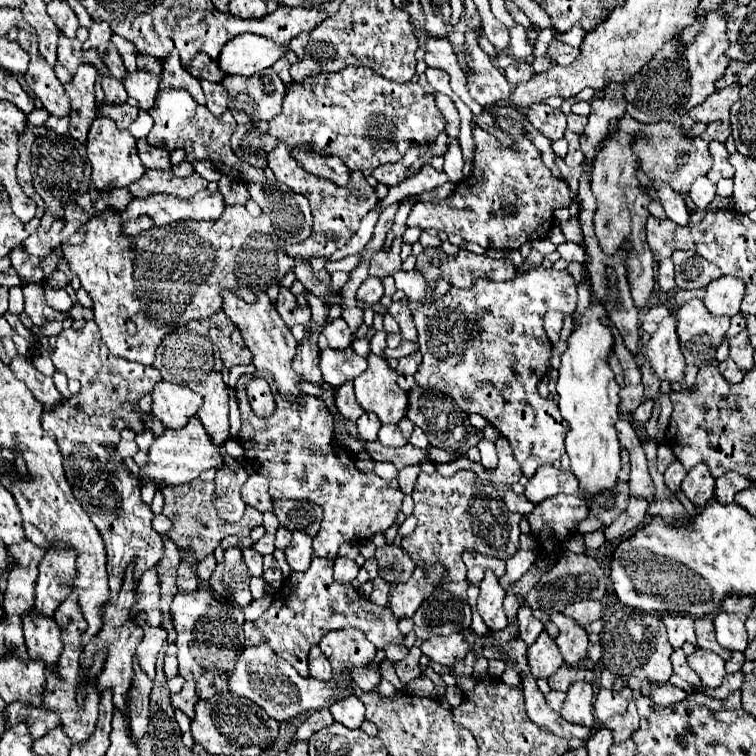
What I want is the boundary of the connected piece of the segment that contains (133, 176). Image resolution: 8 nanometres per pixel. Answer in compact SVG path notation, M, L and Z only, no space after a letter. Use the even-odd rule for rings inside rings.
M108 117L94 119L90 133L88 133L86 149L88 149L88 159L92 163L92 185L94 185L94 193L98 197L112 191L112 189L128 187L132 181L138 181L146 171L146 167L142 165L142 161L138 157L136 139L132 137L132 133L120 131L116 127L116 123Z

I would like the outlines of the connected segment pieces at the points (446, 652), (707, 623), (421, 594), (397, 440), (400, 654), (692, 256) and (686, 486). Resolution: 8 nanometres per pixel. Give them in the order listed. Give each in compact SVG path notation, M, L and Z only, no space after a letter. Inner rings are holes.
M448 635L448 637L432 637L432 639L424 641L420 649L422 649L424 657L428 657L440 665L452 667L454 663L462 661L468 655L470 645L462 635Z
M698 617L696 619L696 637L698 637L698 647L718 653L724 661L730 659L732 653L728 649L724 649L724 647L718 645L716 633L714 633L714 625L712 625L712 621L708 617Z
M420 579L420 581L406 581L406 583L398 583L392 593L390 593L390 609L396 613L396 617L412 617L416 613L416 609L422 605L424 599L430 597L430 593L434 591L434 585L428 579Z
M382 425L380 433L378 433L378 439L386 447L402 447L406 443L398 425Z
M390 645L390 647L386 649L386 659L390 659L392 663L402 661L406 655L408 655L408 649L402 647L402 645Z
M674 251L672 261L676 265L676 285L678 289L698 289L706 287L710 281L722 277L722 271L692 251Z
M704 463L688 471L682 483L682 491L698 509L702 509L714 497L714 477L708 473L708 467Z

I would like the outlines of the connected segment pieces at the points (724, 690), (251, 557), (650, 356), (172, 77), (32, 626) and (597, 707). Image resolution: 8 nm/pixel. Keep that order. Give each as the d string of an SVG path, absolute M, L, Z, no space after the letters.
M742 671L740 673L734 673L734 675L726 675L722 685L716 687L716 689L704 689L704 693L710 697L710 699L726 699L730 693L734 693L736 689L740 689L742 685Z
M252 547L242 549L242 553L244 553L244 561L246 561L246 567L250 569L252 577L262 577L262 555L256 553Z
M674 315L666 317L656 333L652 333L650 341L640 347L644 359L652 365L654 373L660 379L682 381L684 377L684 357L680 351L680 341L676 335L676 319Z
M176 53L168 57L168 61L162 61L162 87L174 87L174 89L184 89L188 91L200 105L206 105L204 91L200 87L200 81L194 79L182 65Z
M32 611L28 617L24 617L24 637L30 659L38 659L56 669L62 653L62 633L56 621L48 617L38 617L38 613Z
M600 689L594 701L594 715L598 721L608 721L612 715L620 715L626 711L630 701L628 691L612 691L612 689Z

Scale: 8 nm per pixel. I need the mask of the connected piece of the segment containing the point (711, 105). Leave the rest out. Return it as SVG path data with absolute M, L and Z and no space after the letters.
M730 85L728 89L722 89L722 91L712 93L702 105L692 107L688 111L688 115L696 123L704 123L704 125L710 125L714 121L726 123L728 117L730 117L730 107L732 107L732 103L736 99L738 99L738 89L734 85Z

